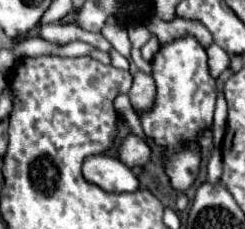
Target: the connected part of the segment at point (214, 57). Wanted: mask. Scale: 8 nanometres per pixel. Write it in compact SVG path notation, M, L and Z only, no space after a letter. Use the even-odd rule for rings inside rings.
M211 44L207 48L207 56L209 56L209 72L211 72L211 76L219 78L229 68L229 54L223 48Z

